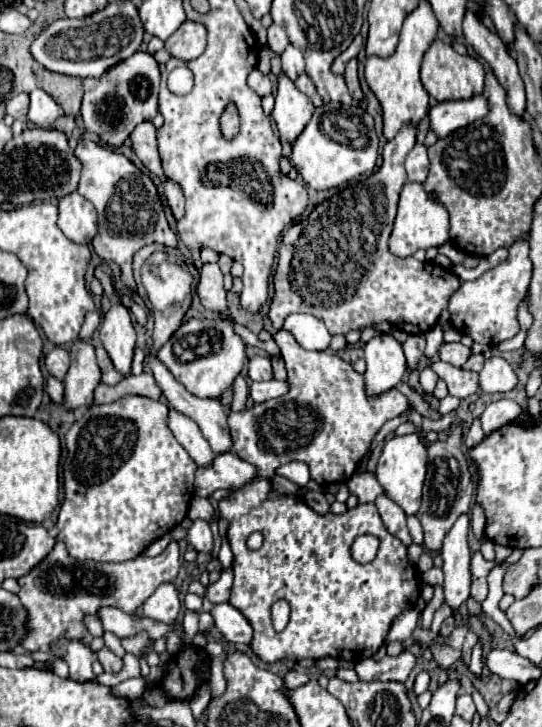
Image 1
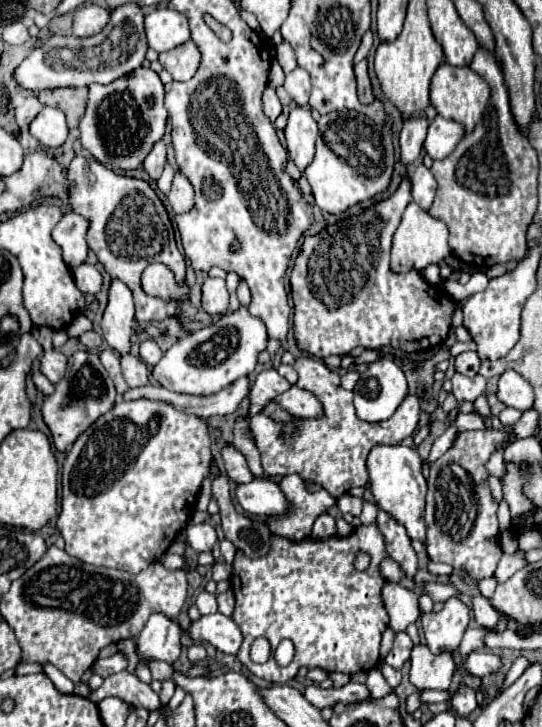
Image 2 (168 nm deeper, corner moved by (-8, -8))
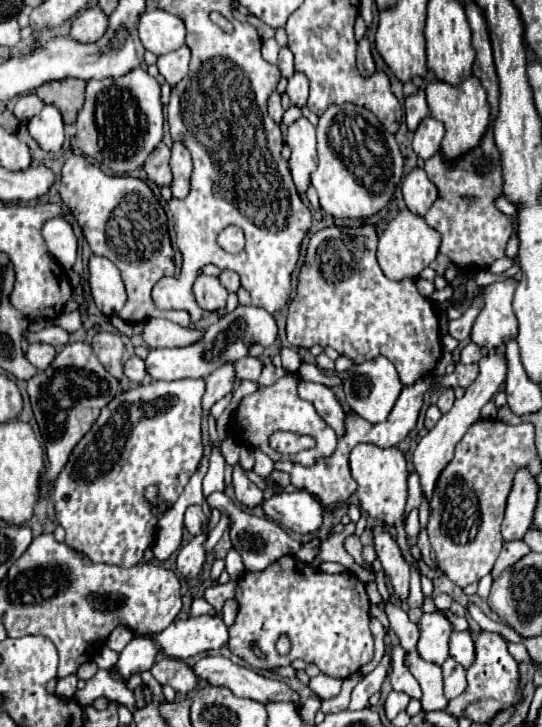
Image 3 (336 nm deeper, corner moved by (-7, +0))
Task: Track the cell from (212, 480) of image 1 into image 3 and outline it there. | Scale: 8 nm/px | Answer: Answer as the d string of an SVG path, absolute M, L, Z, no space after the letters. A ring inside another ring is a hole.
M303 491L301 493L275 493L273 499L263 501L261 507L269 519L273 519L275 523L279 523L285 529L293 529L299 535L311 535L323 523L323 507L319 505L319 501L313 495L303 493Z

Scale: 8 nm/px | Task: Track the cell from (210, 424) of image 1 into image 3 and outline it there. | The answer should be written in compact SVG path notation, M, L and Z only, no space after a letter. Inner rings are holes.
M239 465L233 467L233 489L235 489L235 499L249 509L257 507L263 501L263 491L247 479L245 471Z

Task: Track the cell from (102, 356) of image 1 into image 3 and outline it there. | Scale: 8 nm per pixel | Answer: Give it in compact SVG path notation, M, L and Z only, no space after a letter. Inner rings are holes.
M99 331L93 337L91 343L97 359L103 363L103 367L107 367L107 371L121 379L123 377L123 365L121 365L121 357L123 357L123 341L121 337L114 332Z

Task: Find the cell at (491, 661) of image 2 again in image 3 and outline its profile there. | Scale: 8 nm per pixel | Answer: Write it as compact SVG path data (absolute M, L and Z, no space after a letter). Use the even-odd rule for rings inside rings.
M453 631L451 633L449 657L453 657L463 667L469 667L473 663L475 651L473 651L473 639L471 639L469 631Z

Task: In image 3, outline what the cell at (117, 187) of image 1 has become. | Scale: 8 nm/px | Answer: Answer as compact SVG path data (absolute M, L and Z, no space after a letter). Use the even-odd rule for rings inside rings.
M73 155L63 167L59 193L83 229L91 251L95 255L105 255L121 271L127 289L127 303L123 311L119 311L119 317L133 325L151 317L165 317L173 323L179 323L181 327L191 327L191 319L185 311L161 311L151 299L153 285L161 277L175 273L175 261L167 233L165 211L147 183L135 177L107 175L83 155Z

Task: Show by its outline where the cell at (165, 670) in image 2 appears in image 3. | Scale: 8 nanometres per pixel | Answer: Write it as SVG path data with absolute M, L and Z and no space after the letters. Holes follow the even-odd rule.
M169 657L159 659L151 667L151 673L161 685L171 685L179 695L189 695L199 687L191 667L177 659L169 659Z

